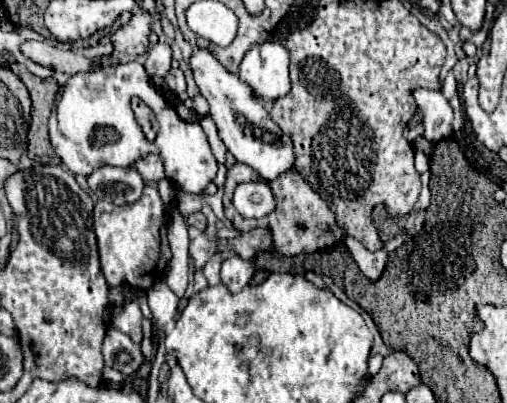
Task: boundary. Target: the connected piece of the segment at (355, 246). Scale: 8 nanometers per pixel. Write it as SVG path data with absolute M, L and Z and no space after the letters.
M347 237L345 239L345 245L351 253L351 257L357 261L361 273L371 279L371 281L377 281L381 271L385 269L385 263L387 263L387 251L381 249L381 251L369 251L365 249L357 239L353 237Z

